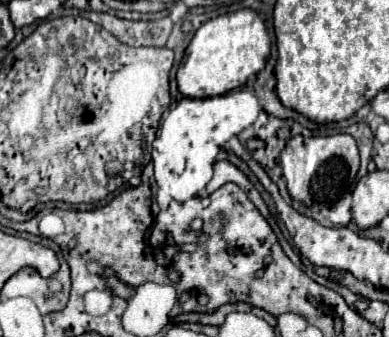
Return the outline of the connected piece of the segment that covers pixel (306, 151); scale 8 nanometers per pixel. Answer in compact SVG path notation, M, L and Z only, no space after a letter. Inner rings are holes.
M340 133L340 135L328 135L328 137L302 137L296 135L292 137L282 155L280 155L280 165L284 179L288 183L288 191L292 199L312 205L312 203L332 203L340 195L350 193L354 187L354 179L358 173L360 165L360 155L356 141L352 135Z

